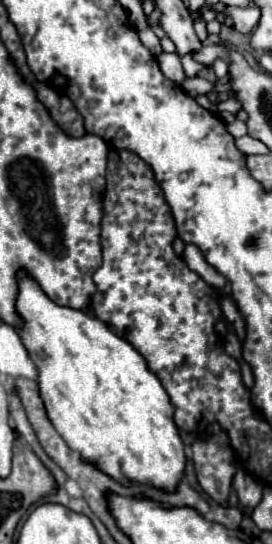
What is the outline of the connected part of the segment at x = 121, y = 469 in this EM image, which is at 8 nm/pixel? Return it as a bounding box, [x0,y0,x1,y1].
[16,270,186,490]

